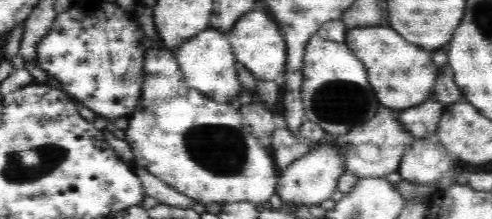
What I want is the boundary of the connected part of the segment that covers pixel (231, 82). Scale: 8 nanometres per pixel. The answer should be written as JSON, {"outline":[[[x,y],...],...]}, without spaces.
{"outline":[[[205,29],[183,41],[172,52],[189,88],[197,89],[217,102],[230,102],[238,98],[238,93],[244,92],[236,71],[235,53],[223,32]]]}

